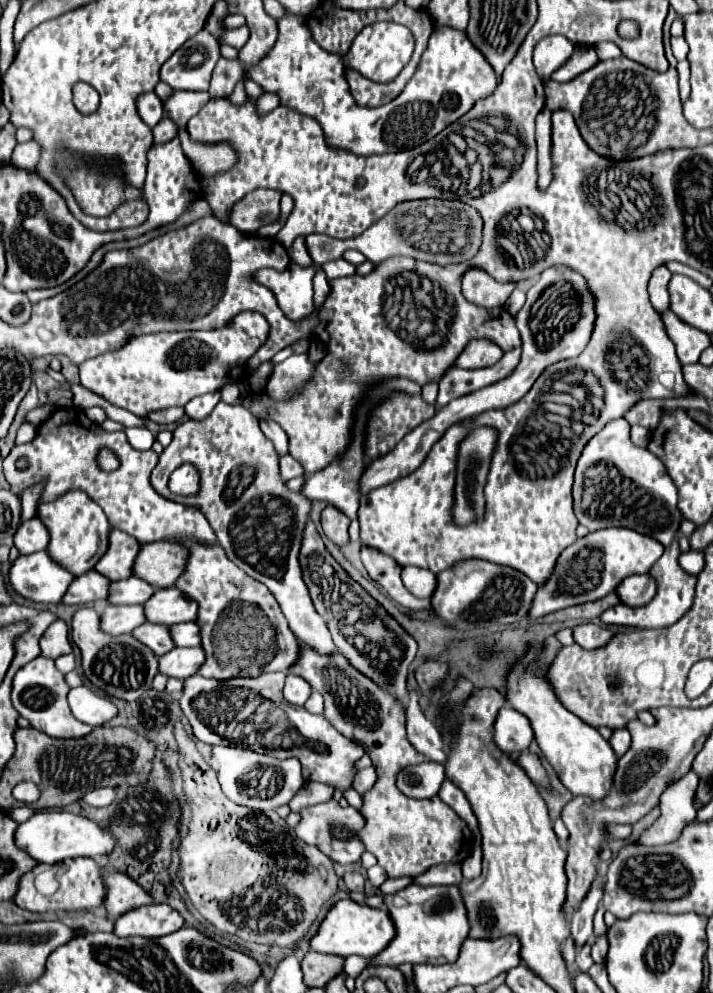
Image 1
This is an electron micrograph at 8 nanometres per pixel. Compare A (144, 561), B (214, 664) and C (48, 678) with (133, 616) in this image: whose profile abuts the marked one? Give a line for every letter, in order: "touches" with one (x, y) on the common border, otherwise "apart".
A: apart
B: apart
C: apart

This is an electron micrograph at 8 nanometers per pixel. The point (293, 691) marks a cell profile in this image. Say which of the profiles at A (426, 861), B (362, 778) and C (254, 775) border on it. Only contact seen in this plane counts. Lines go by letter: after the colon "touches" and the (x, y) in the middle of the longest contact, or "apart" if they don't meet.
A: touches (303, 679)
B: apart
C: apart

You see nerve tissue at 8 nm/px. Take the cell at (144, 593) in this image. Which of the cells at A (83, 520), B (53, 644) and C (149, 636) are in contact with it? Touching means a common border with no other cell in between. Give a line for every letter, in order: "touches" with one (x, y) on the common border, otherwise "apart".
A: apart
B: apart
C: apart

